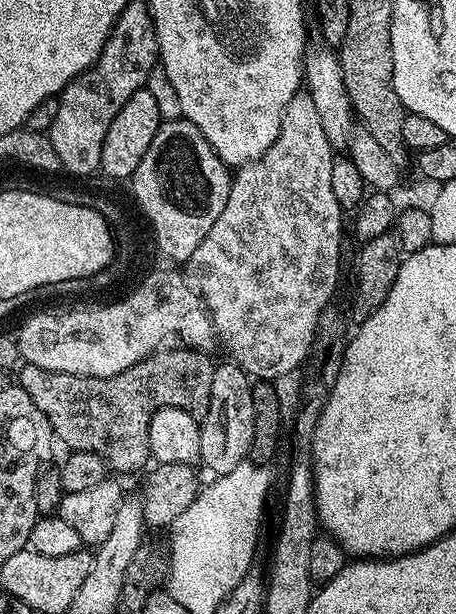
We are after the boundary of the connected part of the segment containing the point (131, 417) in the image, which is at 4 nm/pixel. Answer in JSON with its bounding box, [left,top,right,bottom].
[18,346,216,472]

